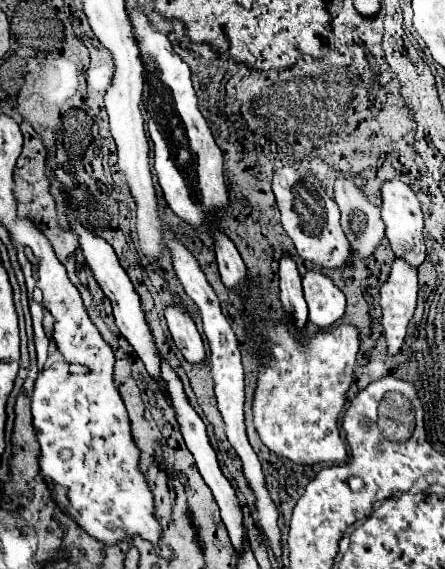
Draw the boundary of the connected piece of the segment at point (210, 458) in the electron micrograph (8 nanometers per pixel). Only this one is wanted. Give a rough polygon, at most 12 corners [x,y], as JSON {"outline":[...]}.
{"outline":[[162,360],[162,380],[200,476],[212,490],[236,552],[246,530],[234,488],[182,380]]}

